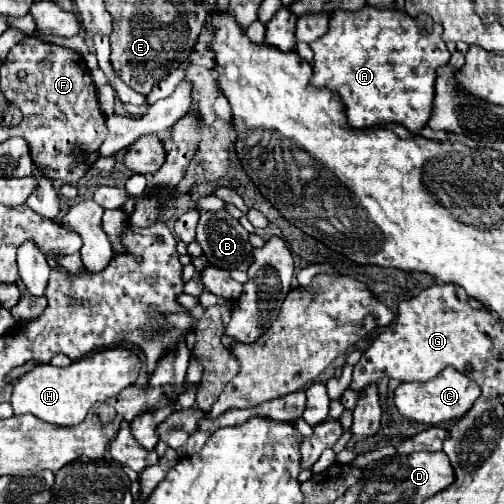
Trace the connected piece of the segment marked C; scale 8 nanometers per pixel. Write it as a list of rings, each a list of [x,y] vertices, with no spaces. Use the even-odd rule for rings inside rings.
[[[448,366],[436,378],[428,382],[400,384],[394,391],[393,403],[404,418],[410,418],[428,426],[438,426],[438,424],[458,420],[460,416],[464,416],[478,398],[480,398],[480,386],[474,380],[468,380],[468,376]]]

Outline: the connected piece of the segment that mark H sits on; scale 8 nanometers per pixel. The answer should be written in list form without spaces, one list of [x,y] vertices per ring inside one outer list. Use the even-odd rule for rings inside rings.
[[[126,346],[98,350],[80,360],[74,360],[66,368],[40,364],[14,384],[12,392],[14,414],[34,414],[40,420],[58,426],[80,424],[96,402],[106,402],[108,398],[118,396],[124,388],[132,386],[140,374],[140,368],[142,362],[138,354]]]

